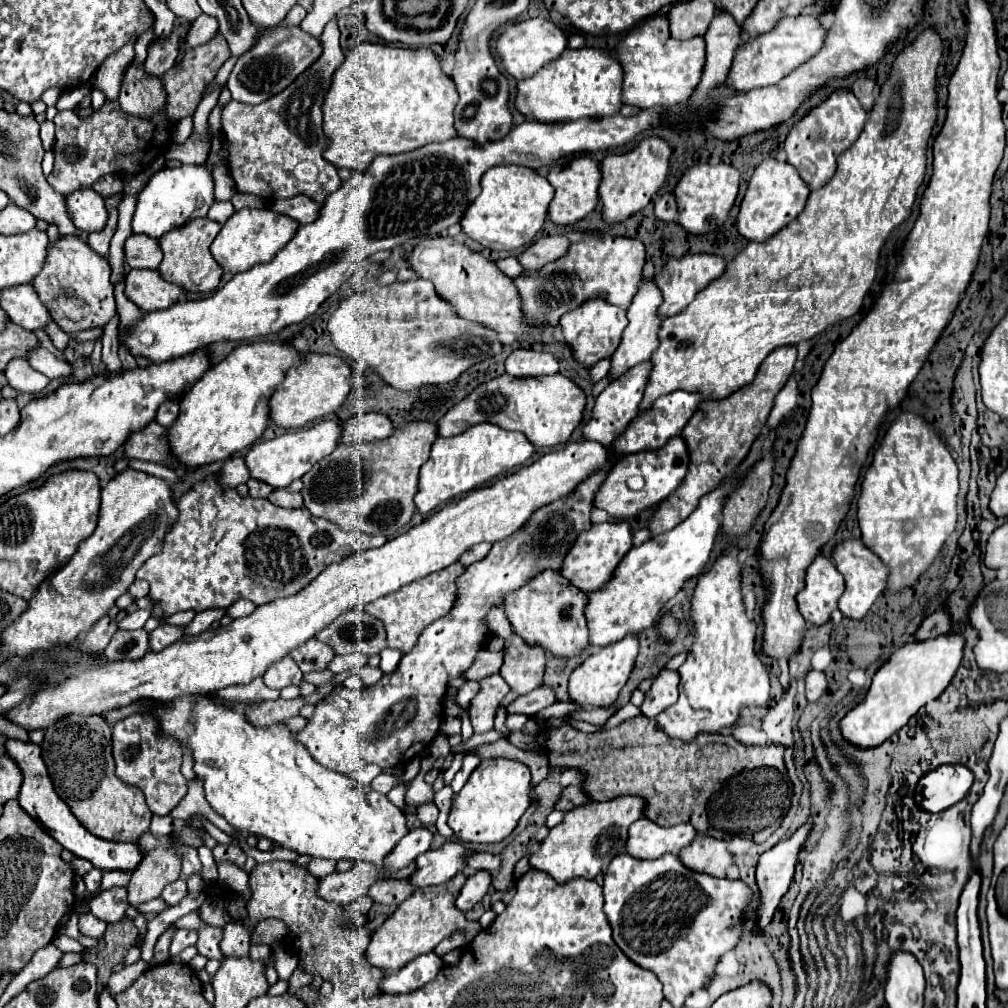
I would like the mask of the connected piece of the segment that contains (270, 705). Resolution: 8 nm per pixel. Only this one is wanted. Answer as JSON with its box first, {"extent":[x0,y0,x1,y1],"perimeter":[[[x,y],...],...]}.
{"extent":[245,697,303,727],"perimeter":[[[297,697],[293,701],[275,699],[275,701],[263,701],[263,707],[249,707],[245,711],[245,719],[251,721],[255,727],[273,725],[277,721],[285,721],[293,715],[299,715],[299,709],[303,707],[303,699]]]}

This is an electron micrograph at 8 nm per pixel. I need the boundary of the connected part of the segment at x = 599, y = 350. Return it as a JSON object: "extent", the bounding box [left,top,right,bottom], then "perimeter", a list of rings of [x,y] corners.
{"extent":[561,299,627,367],"perimeter":[[[591,299],[583,307],[563,315],[561,327],[563,327],[565,343],[571,347],[573,359],[577,363],[581,363],[583,367],[593,367],[597,361],[607,359],[615,353],[615,349],[621,341],[621,335],[627,327],[627,315],[621,307],[603,303],[601,299]]]}

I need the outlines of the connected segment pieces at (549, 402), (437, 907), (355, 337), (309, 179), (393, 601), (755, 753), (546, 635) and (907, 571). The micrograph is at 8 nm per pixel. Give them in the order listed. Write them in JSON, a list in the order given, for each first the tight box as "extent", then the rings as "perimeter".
[{"extent":[439,375,585,447],"perimeter":[[[501,375],[475,387],[465,399],[451,407],[439,421],[439,435],[453,437],[477,423],[493,423],[501,429],[521,431],[535,447],[557,447],[567,443],[573,429],[581,423],[585,393],[567,377],[509,377]]]},{"extent":[365,871,481,971],"perimeter":[[[459,871],[459,875],[455,875],[451,881],[443,885],[413,891],[413,895],[405,899],[395,909],[395,913],[371,935],[371,941],[365,949],[367,961],[383,971],[399,971],[417,955],[431,953],[437,947],[437,943],[451,935],[455,929],[463,929],[467,933],[467,941],[473,939],[481,931],[481,925],[467,921],[465,915],[455,907],[455,895],[459,895],[463,883],[465,875],[463,871]]]},{"extent":[327,279,501,391],"perimeter":[[[425,279],[347,297],[331,315],[327,331],[339,353],[371,369],[399,391],[451,383],[475,363],[501,353],[501,343],[493,329],[455,315],[453,307],[439,301],[433,285]]]},{"extent":[221,19,345,203],"perimeter":[[[331,19],[325,25],[319,39],[323,43],[321,57],[285,91],[259,105],[231,101],[223,107],[221,131],[229,143],[227,167],[241,193],[253,193],[267,201],[307,195],[309,199],[323,203],[329,193],[339,189],[341,181],[337,169],[323,159],[327,137],[321,129],[323,95],[331,85],[333,71],[345,57],[339,47],[337,19]]]},{"extent":[355,563,465,653],"perimeter":[[[455,563],[435,575],[427,575],[427,579],[419,579],[415,583],[409,583],[407,587],[401,587],[399,591],[379,597],[375,603],[367,603],[365,607],[355,607],[355,611],[359,613],[367,613],[375,619],[379,619],[385,627],[387,633],[387,647],[391,649],[399,649],[403,653],[411,651],[417,645],[419,635],[423,633],[423,629],[437,621],[439,617],[447,615],[455,601],[457,601],[457,577],[463,575],[465,567],[461,563]]]},{"extent":[545,717,791,839],"perimeter":[[[633,717],[613,729],[591,735],[575,731],[571,725],[563,723],[561,727],[547,733],[545,753],[549,757],[549,767],[569,767],[581,769],[585,773],[583,791],[591,801],[613,799],[619,795],[637,795],[645,799],[643,815],[661,827],[689,823],[697,833],[729,839],[765,829],[771,823],[781,823],[789,809],[787,799],[791,797],[791,785],[781,783],[785,775],[781,745],[749,747],[737,743],[731,735],[721,733],[699,733],[693,741],[671,739],[653,723],[653,719]]]},{"extent":[503,571,587,657],"perimeter":[[[543,571],[503,597],[503,609],[513,631],[527,639],[527,643],[539,643],[545,651],[561,657],[573,657],[587,647],[587,621],[583,619],[585,605],[587,595],[555,571]]]},{"extent":[857,411,959,591],"perimeter":[[[913,411],[901,413],[895,419],[895,423],[887,429],[885,437],[881,439],[873,455],[873,463],[869,465],[863,477],[861,493],[857,499],[857,507],[859,507],[857,517],[859,517],[859,527],[861,527],[861,539],[891,569],[887,591],[897,591],[901,587],[913,585],[927,571],[927,567],[935,561],[945,539],[955,529],[957,491],[959,491],[957,463],[953,461],[947,445],[943,443],[935,427]]]}]

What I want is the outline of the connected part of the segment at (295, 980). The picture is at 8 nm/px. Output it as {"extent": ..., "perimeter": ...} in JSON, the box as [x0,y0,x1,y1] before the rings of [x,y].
{"extent":[289,965,313,993],"perimeter":[[[297,965],[297,969],[293,971],[293,975],[291,975],[291,979],[289,979],[289,993],[295,993],[299,987],[309,985],[311,981],[313,981],[313,977],[307,975],[305,969],[301,969],[301,965]]]}

